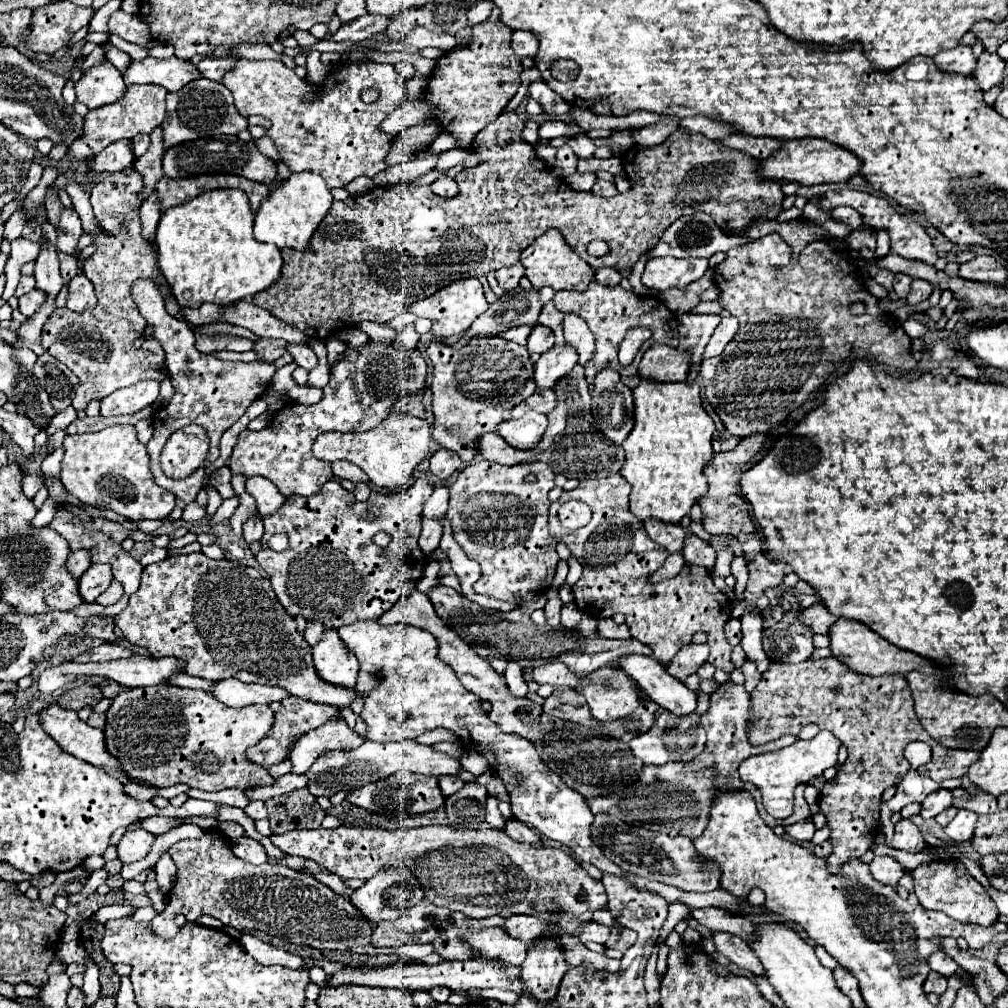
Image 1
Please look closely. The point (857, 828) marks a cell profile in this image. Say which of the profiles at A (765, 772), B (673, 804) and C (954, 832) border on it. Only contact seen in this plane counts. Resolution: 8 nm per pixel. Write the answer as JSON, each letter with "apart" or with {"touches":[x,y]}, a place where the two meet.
{"A":{"touches":[833,734]},"B":{"touches":[749,724]},"C":"apart"}

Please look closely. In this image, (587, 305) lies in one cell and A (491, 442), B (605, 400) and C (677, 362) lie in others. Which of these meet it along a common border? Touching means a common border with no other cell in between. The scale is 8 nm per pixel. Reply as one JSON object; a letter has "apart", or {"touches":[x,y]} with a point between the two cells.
{"A":{"touches":[586,382]},"B":{"touches":[616,371]},"C":{"touches":[665,344]}}

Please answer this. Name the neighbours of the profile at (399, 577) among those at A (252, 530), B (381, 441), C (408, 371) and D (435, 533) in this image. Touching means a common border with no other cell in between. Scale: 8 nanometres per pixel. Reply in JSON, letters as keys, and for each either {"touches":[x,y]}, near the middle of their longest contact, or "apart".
{"A":{"touches":[263,528]},"B":{"touches":[400,489]},"C":{"touches":[309,495]},"D":{"touches":[421,526]}}

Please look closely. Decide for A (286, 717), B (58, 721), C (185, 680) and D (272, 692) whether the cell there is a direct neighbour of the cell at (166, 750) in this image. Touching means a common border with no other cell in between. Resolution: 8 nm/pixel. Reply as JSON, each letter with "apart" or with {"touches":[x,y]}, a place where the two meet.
{"A":{"touches":[255,743]},"B":{"touches":[108,752]},"C":{"touches":[186,687]},"D":{"touches":[232,706]}}

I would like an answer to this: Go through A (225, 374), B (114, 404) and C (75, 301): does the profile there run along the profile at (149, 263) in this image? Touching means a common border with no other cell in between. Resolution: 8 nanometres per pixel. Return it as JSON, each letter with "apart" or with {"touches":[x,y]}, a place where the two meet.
{"A":{"touches":[134,300]},"B":{"touches":[130,385]},"C":{"touches":[94,295]}}

